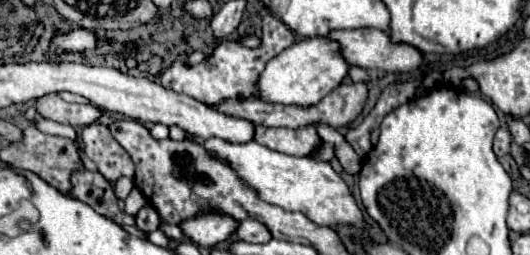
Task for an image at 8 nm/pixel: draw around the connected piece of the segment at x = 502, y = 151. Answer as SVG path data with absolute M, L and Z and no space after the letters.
M501 127L497 133L495 133L495 141L493 141L493 149L495 149L495 155L497 157L503 157L511 151L511 133L509 129Z

